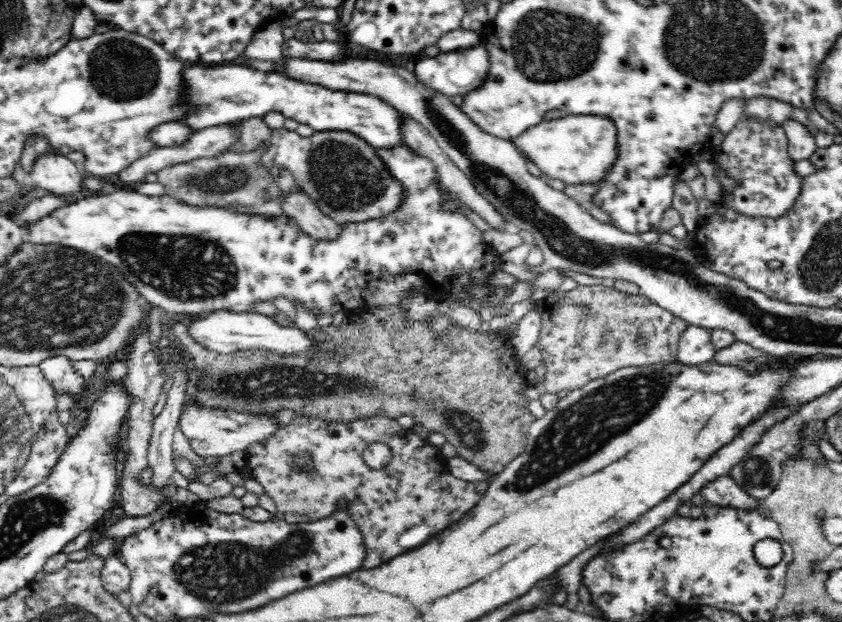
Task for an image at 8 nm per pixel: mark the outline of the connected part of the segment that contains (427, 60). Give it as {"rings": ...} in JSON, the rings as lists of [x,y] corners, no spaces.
{"rings":[[[483,42],[469,49],[440,52],[432,57],[426,56],[415,63],[412,73],[416,75],[418,81],[422,81],[426,86],[453,98],[456,95],[465,95],[470,90],[478,88],[484,82],[486,74],[488,74],[488,66],[490,66],[488,53],[486,53]]]}

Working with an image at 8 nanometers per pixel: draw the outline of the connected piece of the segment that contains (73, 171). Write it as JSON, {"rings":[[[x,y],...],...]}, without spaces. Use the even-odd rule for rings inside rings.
{"rings":[[[51,151],[38,157],[28,177],[30,183],[68,202],[74,201],[85,186],[85,178],[80,175],[76,165],[68,157]]]}

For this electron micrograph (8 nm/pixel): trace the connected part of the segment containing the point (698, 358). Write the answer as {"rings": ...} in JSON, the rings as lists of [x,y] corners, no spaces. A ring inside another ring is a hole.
{"rings":[[[689,325],[680,337],[677,360],[692,366],[713,360],[716,348],[711,341],[711,331],[702,326]]]}

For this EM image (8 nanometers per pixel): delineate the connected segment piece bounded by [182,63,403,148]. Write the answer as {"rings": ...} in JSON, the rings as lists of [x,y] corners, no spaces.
{"rings":[[[243,64],[194,65],[184,69],[182,76],[185,86],[187,86],[187,100],[191,104],[195,104],[193,111],[183,122],[194,130],[214,124],[238,123],[246,119],[264,116],[268,112],[278,112],[286,118],[296,120],[298,124],[310,126],[315,132],[344,131],[354,133],[373,148],[390,148],[390,146],[396,146],[396,144],[403,142],[402,133],[400,133],[400,113],[391,104],[372,94],[332,90],[319,84],[310,84],[287,77],[282,73],[274,72],[274,70],[260,71]]]}

